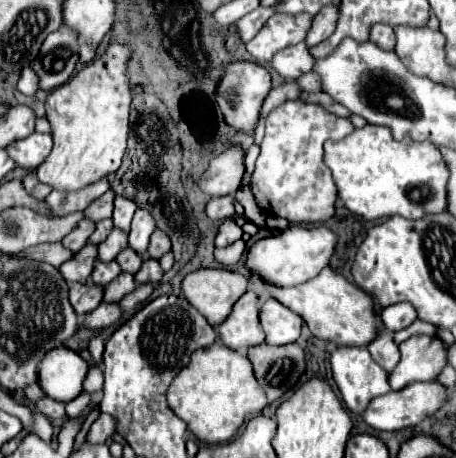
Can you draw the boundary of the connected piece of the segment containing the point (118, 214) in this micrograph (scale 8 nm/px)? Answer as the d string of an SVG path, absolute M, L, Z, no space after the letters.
M115 197L115 211L113 211L113 223L115 223L115 227L119 227L123 231L129 231L129 225L131 225L135 209L137 209L137 205L131 199Z

